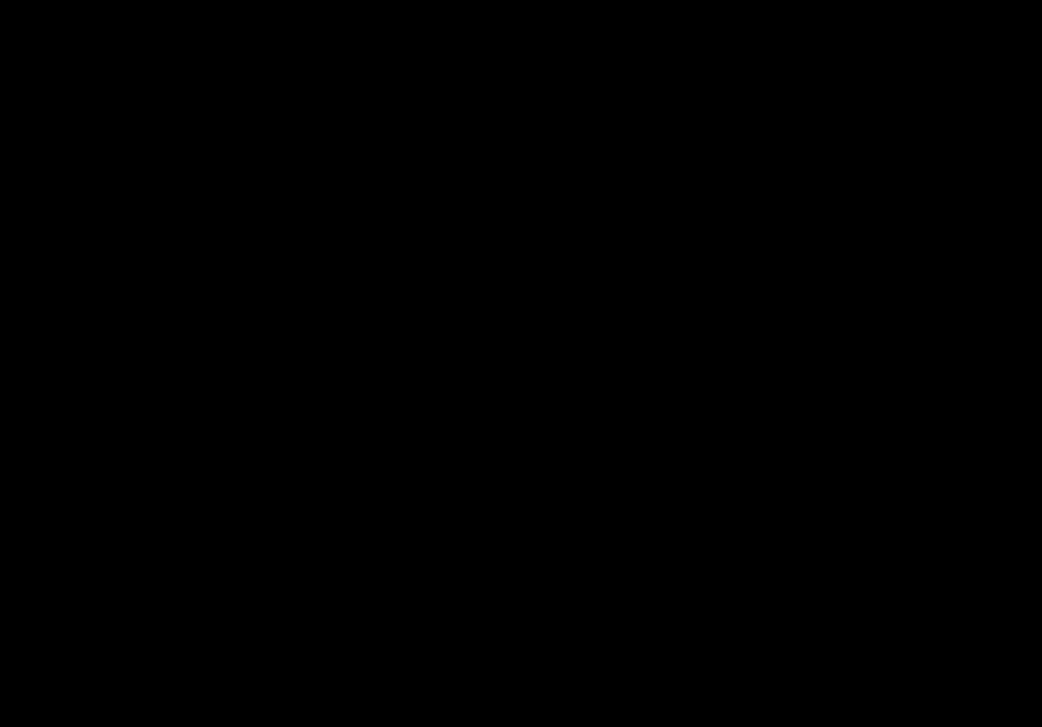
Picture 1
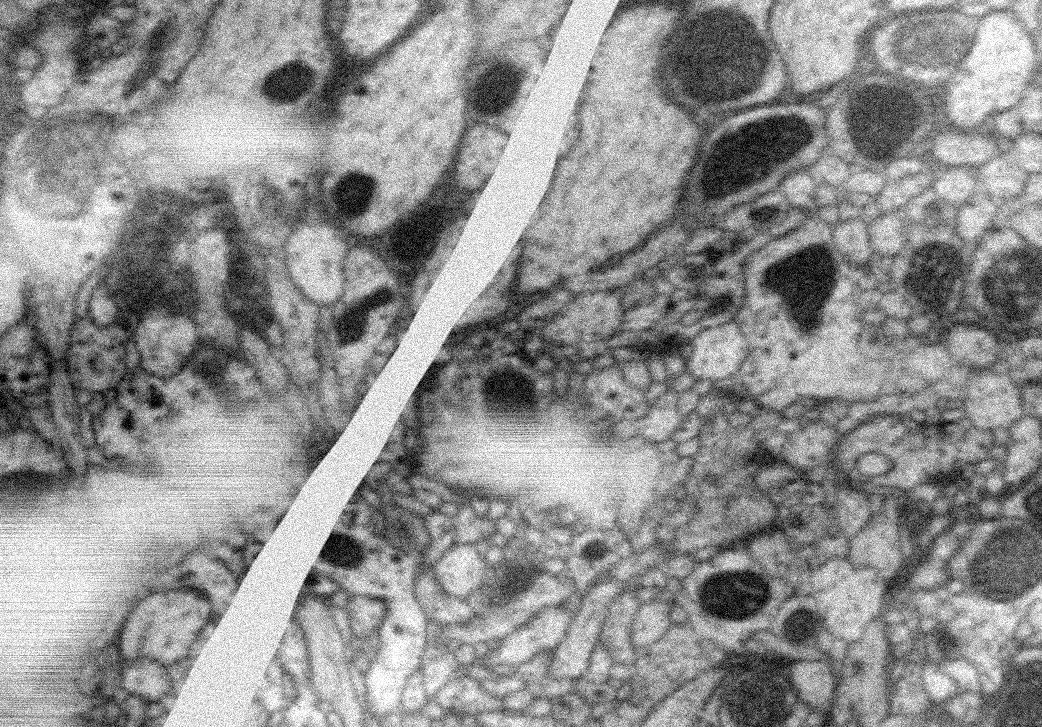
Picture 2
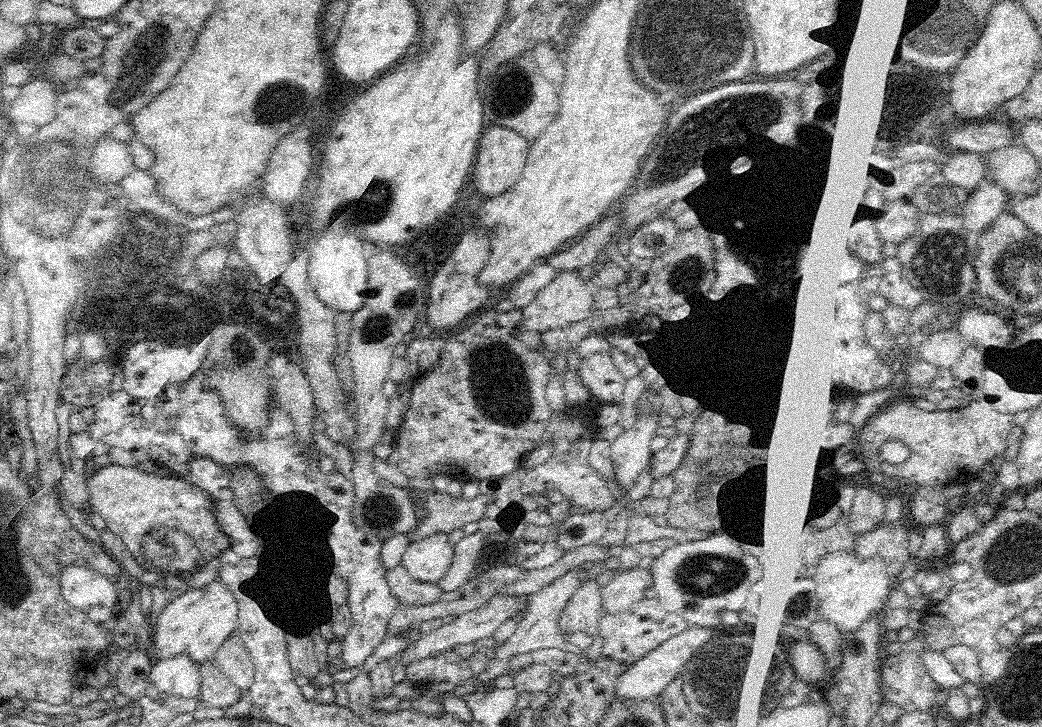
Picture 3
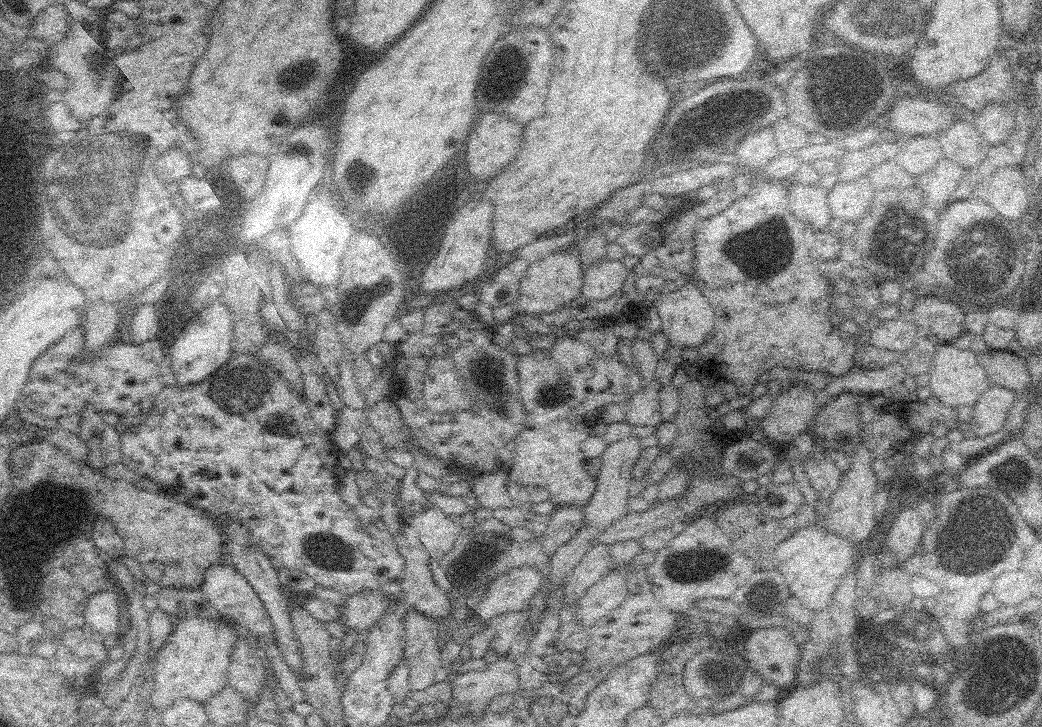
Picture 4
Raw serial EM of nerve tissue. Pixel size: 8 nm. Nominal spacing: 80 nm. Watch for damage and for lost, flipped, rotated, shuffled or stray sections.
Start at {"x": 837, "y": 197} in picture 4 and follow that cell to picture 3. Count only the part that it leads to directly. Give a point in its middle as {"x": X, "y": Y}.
{"x": 897, "y": 220}

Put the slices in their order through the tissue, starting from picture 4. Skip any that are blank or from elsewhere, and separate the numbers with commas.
4, 2, 3

